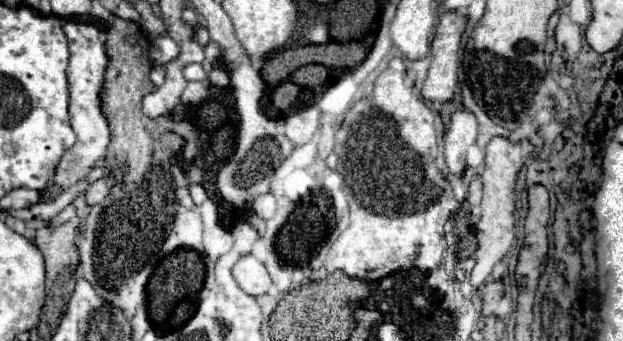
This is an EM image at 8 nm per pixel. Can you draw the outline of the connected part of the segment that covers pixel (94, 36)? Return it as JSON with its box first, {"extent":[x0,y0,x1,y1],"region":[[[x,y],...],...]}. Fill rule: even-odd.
{"extent":[51,20,109,188],"region":[[[67,20],[63,24],[63,30],[69,40],[69,64],[67,64],[69,114],[71,114],[71,126],[77,134],[77,142],[61,158],[61,164],[57,166],[51,184],[57,182],[63,188],[69,188],[71,184],[85,178],[85,174],[93,168],[93,164],[105,156],[109,146],[109,126],[101,112],[101,102],[99,102],[103,74],[107,68],[107,54],[105,54],[105,44],[99,38],[99,28],[95,24],[83,20]]]}

